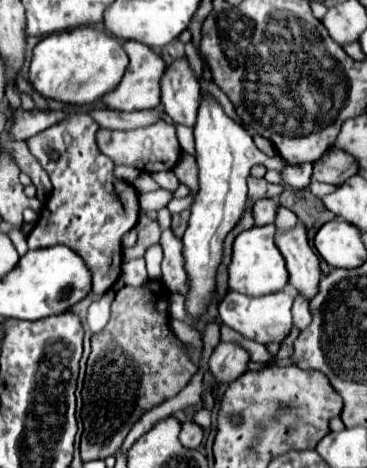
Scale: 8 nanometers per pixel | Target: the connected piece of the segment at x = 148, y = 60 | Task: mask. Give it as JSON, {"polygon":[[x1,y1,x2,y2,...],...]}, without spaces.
{"polygon":[[125,41,123,49,129,55,129,67,127,67,121,83,113,91,103,95,103,103,109,109,115,109,115,111,155,109,159,105,159,79,161,79,161,75,165,71,163,59,157,53,153,53,147,45,141,45,137,41]]}

